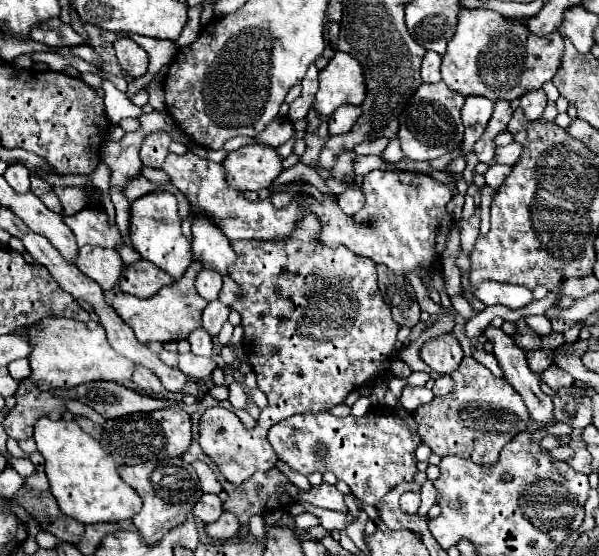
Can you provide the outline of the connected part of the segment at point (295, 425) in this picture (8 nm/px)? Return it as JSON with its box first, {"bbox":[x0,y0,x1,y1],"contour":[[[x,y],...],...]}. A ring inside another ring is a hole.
{"bbox":[268,409,420,505],"contour":[[[372,409],[366,417],[356,419],[334,417],[330,411],[300,413],[282,419],[268,431],[268,441],[278,453],[280,461],[288,463],[292,471],[302,475],[332,471],[340,481],[350,485],[352,495],[368,505],[378,505],[382,497],[400,483],[414,481],[416,457],[412,455],[420,439],[410,433],[408,425],[398,415],[380,415],[382,409]],[[314,445],[326,447],[326,457],[320,459],[312,453]]]}

